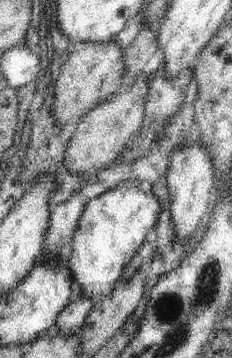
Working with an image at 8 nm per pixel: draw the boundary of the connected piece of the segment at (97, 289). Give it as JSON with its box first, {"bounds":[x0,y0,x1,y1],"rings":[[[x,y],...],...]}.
{"bounds":[68,182,161,301],"rings":[[[123,182],[107,192],[89,199],[75,231],[72,249],[68,257],[71,276],[75,286],[80,287],[80,294],[85,298],[98,301],[116,288],[121,280],[121,272],[141,243],[147,232],[153,230],[161,214],[161,207],[153,194],[139,190],[137,182]]]}

